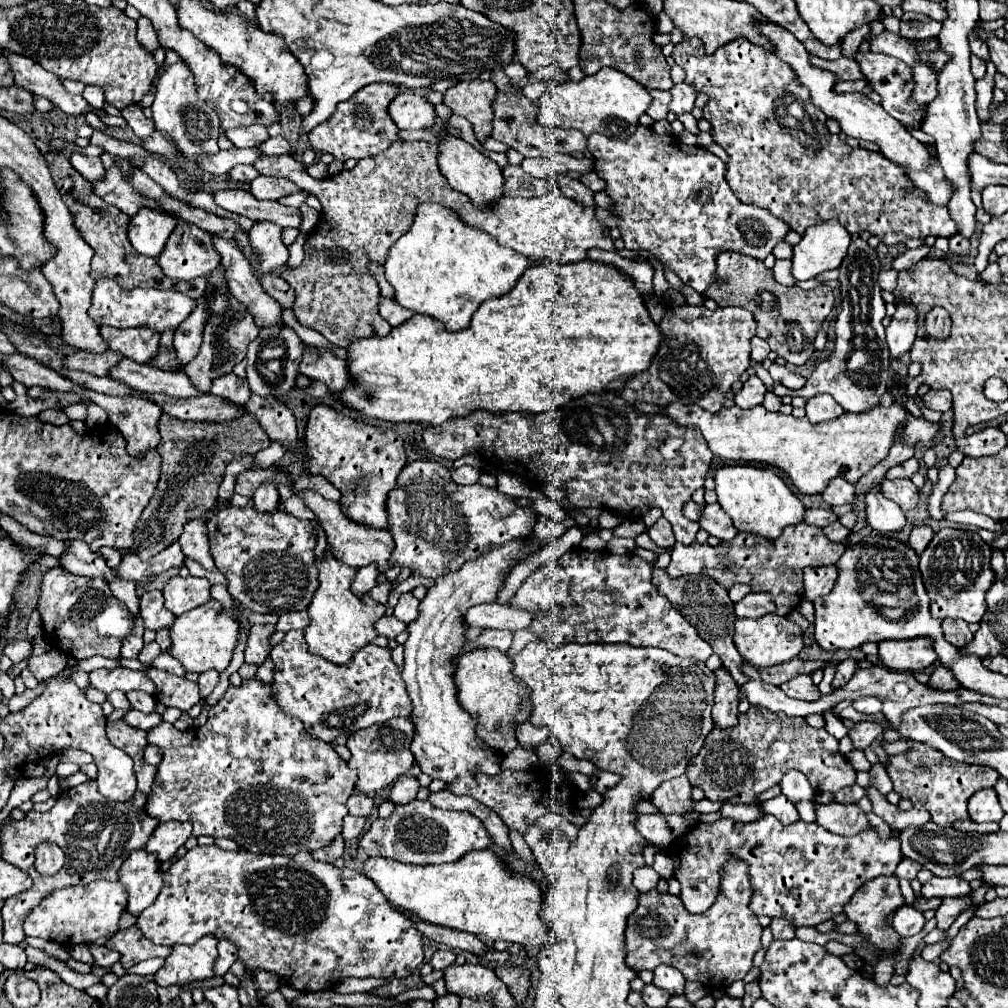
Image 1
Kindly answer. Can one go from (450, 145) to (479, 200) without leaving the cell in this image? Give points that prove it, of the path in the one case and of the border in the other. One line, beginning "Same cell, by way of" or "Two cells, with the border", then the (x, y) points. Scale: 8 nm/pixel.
Same cell, by way of (460, 179)

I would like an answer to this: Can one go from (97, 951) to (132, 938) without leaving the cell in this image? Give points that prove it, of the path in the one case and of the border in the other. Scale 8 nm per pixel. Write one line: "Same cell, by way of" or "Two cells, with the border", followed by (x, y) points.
Two cells, with the border (106, 945), (108, 948), (110, 948), (110, 950), (116, 950), (116, 952), (120, 953), (119, 961)

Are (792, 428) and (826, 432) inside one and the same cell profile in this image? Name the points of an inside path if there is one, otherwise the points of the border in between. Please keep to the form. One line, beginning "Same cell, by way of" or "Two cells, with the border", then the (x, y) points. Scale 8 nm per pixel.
Same cell, by way of (807, 435)

